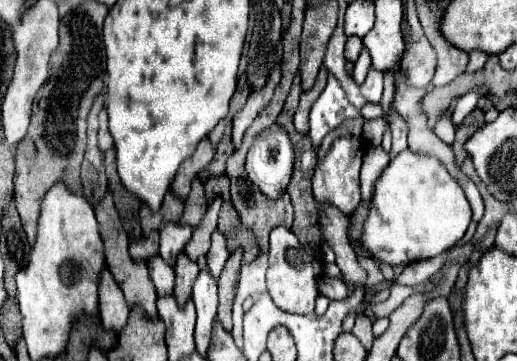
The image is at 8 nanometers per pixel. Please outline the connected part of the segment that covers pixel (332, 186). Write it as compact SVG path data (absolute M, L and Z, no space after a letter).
M340 137L332 143L332 149L326 153L326 157L316 165L314 179L312 179L312 189L314 189L314 199L318 207L324 207L324 203L338 207L344 215L350 215L362 201L360 197L360 165L364 157L366 141L360 137Z

